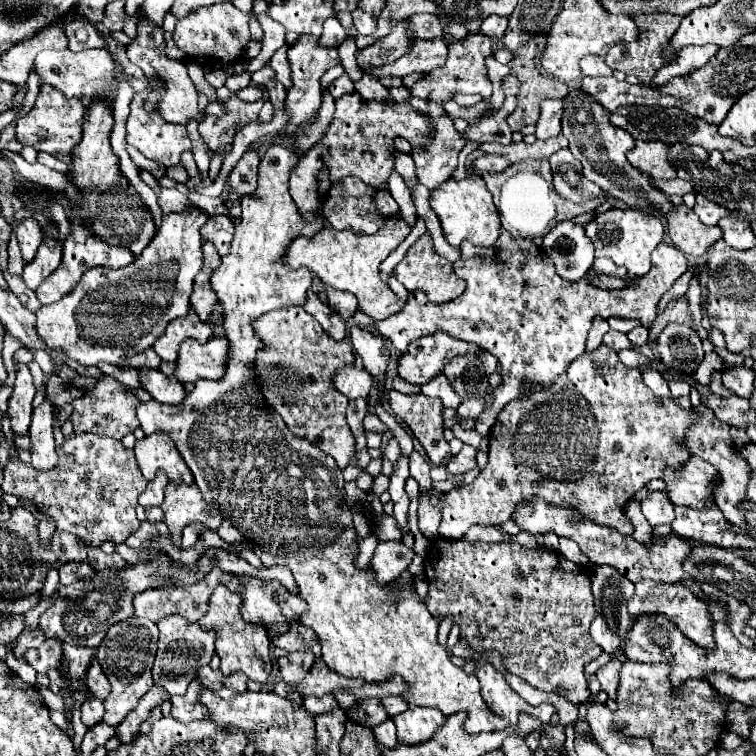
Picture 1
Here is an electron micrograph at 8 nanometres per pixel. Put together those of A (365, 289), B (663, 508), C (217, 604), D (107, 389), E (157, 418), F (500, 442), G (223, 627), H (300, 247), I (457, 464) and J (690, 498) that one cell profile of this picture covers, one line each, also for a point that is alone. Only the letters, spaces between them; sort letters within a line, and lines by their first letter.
A H
B
C G
D
E
F
I
J

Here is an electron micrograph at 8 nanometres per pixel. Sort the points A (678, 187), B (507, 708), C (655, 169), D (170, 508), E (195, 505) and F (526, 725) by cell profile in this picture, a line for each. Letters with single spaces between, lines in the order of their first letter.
A
B
C
D E
F

